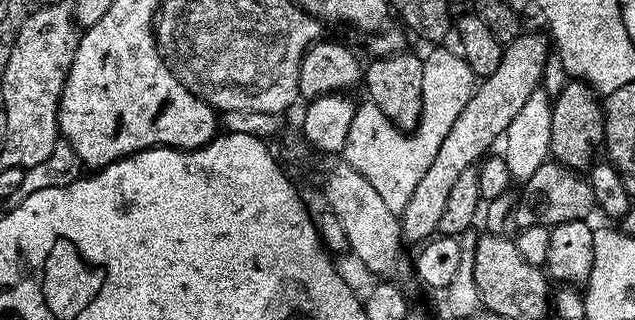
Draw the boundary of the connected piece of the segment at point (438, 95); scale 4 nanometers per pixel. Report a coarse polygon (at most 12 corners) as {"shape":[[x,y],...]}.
{"shape":[[464,55],[423,56],[422,115],[403,132],[368,102],[353,109],[343,149],[392,212],[431,167],[471,98]]}

